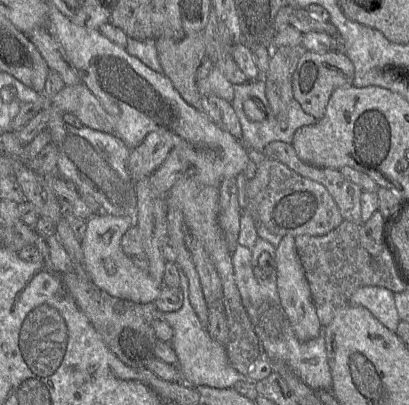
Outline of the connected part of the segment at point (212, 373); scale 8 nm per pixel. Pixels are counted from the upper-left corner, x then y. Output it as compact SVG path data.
M180 269L179 277L183 304L177 311L164 312L164 318L174 331L171 346L178 357L181 379L192 387L232 388L236 382L244 380L246 376L229 364L225 347L214 341L207 328L201 324L189 300L188 279Z

